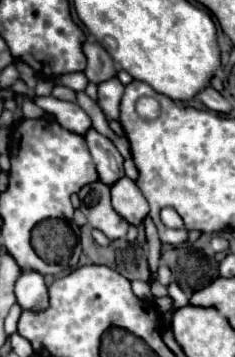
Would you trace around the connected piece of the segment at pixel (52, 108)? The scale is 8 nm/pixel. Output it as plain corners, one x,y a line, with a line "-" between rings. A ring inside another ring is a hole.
30,93
30,95
43,111
55,115
57,123
61,127
69,129
71,133
85,135
93,127
89,115
77,103
61,101
61,99
55,99
55,97
37,97
34,93

